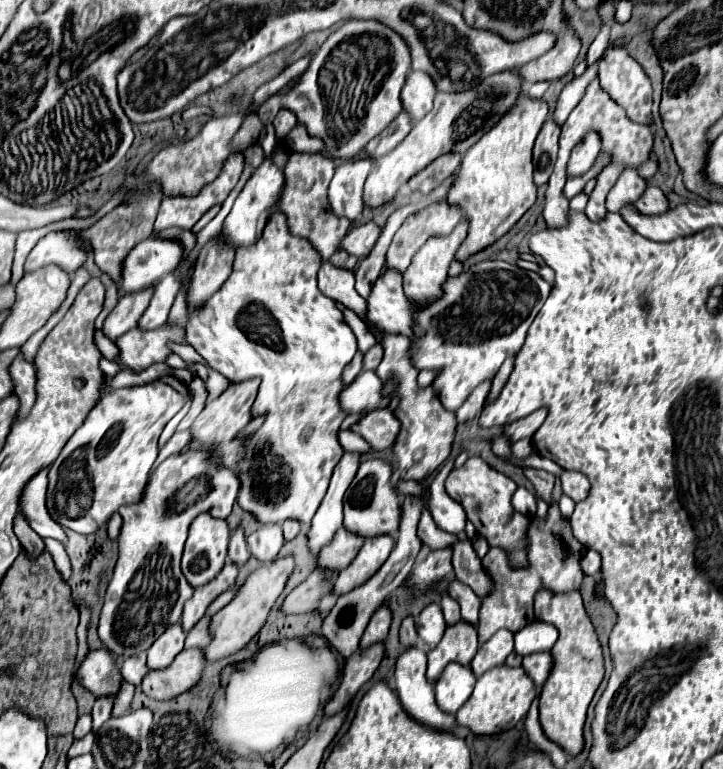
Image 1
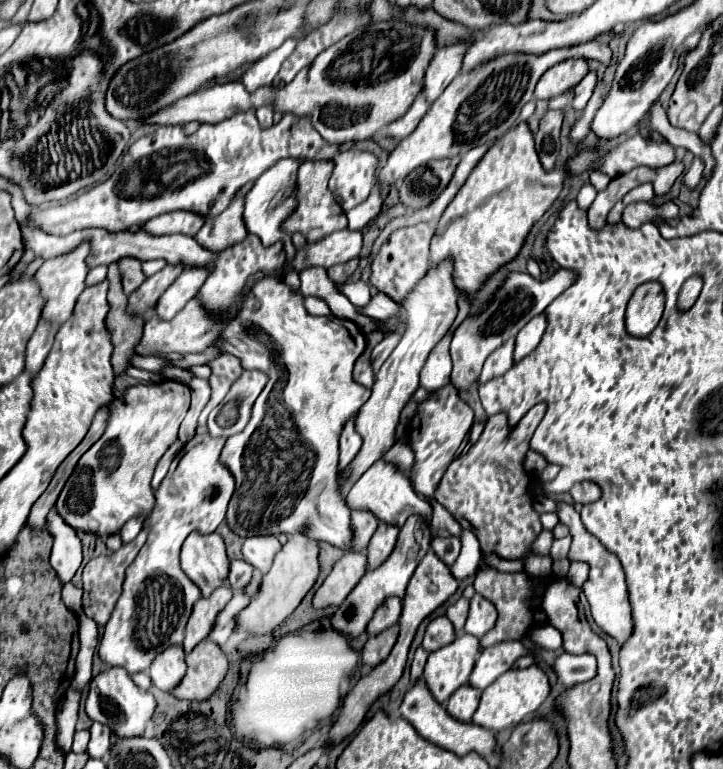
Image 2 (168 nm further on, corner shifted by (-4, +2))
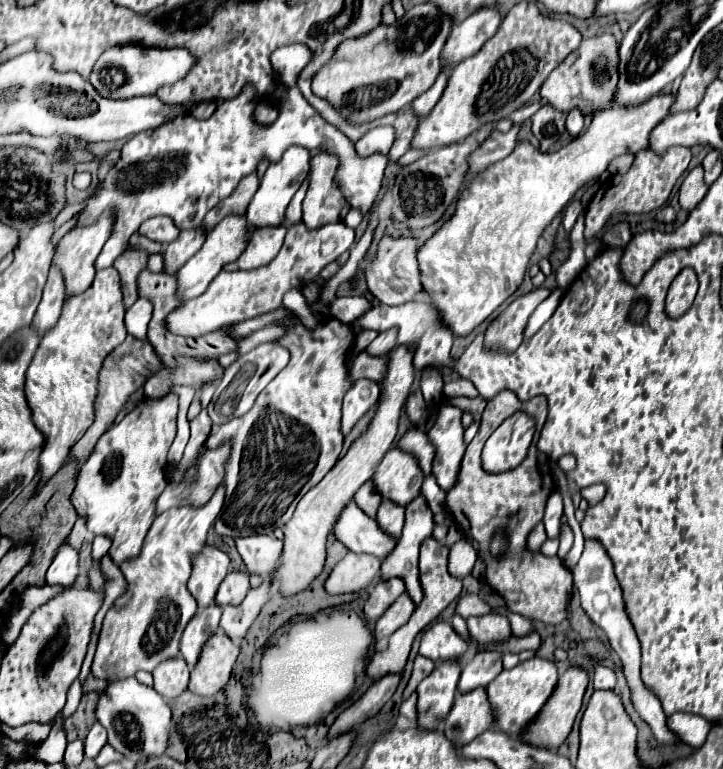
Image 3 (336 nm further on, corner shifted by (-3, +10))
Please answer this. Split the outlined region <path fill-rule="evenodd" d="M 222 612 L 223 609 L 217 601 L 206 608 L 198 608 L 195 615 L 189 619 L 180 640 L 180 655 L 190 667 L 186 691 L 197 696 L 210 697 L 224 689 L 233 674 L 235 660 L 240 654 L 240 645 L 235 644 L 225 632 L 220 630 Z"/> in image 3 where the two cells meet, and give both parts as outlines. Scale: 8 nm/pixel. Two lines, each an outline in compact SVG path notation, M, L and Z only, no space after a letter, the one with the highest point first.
M214 601L206 608L198 608L195 615L189 619L180 640L180 655L190 669L193 669L197 662L205 641L220 629L222 612L222 607Z
M218 629L205 641L197 662L190 669L186 691L204 697L219 693L228 684L239 654L240 645Z

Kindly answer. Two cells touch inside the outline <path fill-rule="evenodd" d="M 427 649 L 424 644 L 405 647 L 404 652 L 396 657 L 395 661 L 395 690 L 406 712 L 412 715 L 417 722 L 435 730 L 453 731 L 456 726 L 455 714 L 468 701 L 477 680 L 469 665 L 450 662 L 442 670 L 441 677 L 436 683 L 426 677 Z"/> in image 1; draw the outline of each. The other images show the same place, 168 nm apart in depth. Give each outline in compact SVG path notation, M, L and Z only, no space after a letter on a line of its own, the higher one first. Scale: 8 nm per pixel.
M421 643L410 648L405 647L404 652L396 657L395 690L406 712L410 713L417 722L435 730L453 731L456 726L455 715L448 714L438 708L433 690L434 683L426 677L427 651L426 646Z
M450 662L433 686L438 708L455 715L472 695L476 680L477 677L469 665Z

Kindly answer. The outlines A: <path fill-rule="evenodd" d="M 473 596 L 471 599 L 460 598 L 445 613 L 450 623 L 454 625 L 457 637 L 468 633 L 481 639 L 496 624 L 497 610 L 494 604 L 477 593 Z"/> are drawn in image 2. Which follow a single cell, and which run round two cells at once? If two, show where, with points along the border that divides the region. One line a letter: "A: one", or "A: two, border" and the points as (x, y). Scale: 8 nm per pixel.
A: two, border (470, 599), (467, 617), (464, 622), (465, 632)

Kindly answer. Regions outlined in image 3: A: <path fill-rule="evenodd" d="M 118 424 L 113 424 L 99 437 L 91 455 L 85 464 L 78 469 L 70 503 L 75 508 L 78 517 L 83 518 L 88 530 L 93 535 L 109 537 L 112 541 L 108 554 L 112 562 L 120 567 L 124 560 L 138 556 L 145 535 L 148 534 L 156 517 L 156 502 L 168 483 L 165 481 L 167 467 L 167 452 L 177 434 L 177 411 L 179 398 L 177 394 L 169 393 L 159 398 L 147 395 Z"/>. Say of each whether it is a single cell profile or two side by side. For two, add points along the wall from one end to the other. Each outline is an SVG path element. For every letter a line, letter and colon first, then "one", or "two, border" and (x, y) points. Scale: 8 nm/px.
A: one

